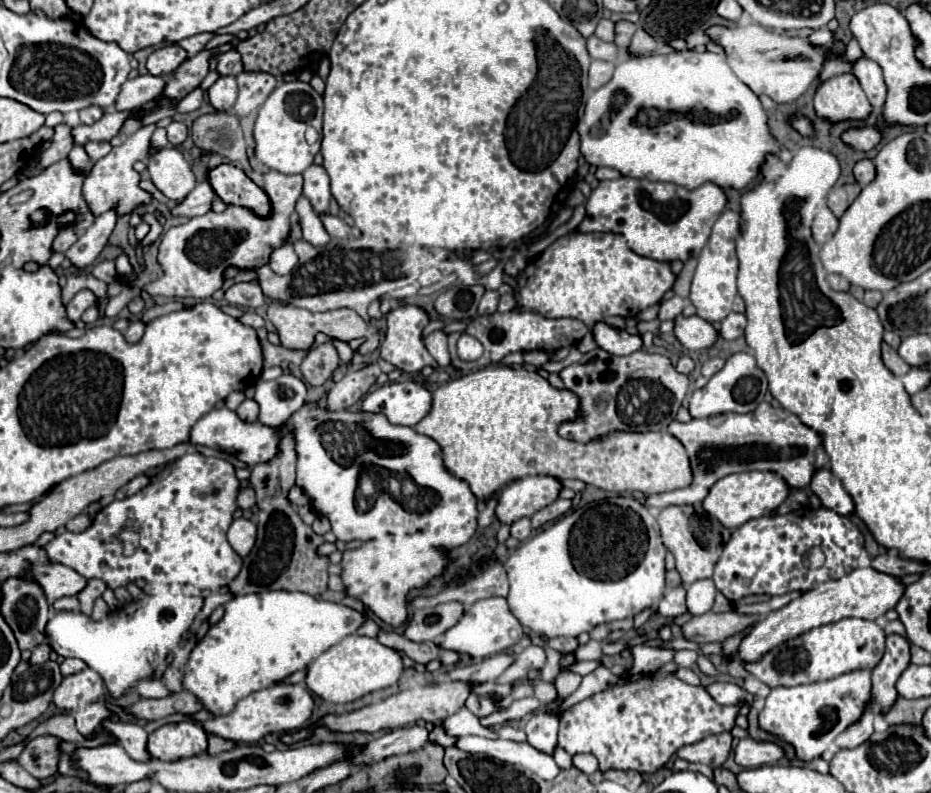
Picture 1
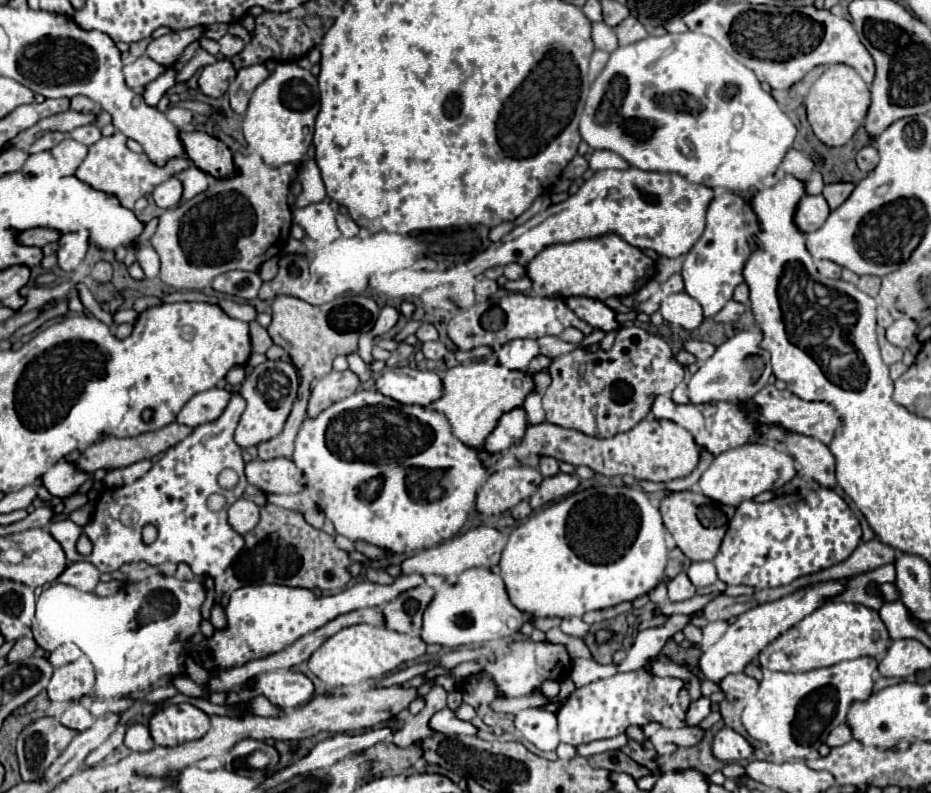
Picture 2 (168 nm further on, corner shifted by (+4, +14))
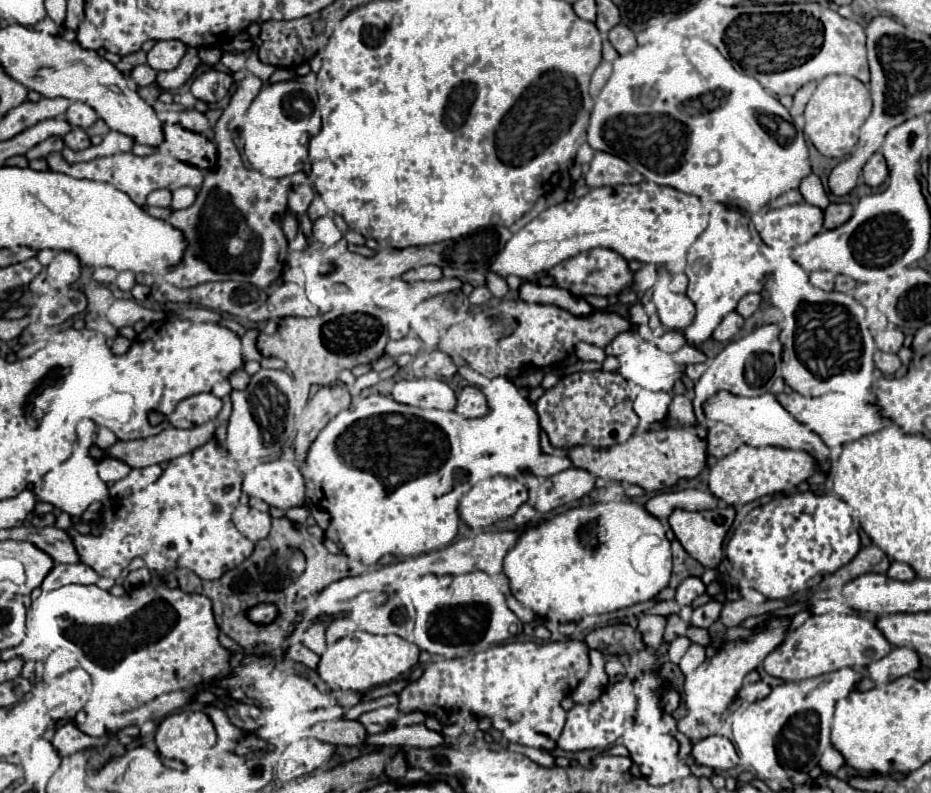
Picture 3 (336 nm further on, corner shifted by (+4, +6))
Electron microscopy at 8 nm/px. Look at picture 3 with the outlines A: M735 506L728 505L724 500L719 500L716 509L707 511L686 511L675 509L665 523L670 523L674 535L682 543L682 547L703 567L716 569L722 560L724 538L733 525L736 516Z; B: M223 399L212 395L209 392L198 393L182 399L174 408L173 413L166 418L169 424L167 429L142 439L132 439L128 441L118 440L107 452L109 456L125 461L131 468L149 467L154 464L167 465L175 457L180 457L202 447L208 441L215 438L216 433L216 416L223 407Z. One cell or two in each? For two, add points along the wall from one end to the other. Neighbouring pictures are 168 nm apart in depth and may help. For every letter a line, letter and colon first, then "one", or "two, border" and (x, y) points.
A: one
B: two, border (214, 420), (210, 419), (189, 428), (169, 426)

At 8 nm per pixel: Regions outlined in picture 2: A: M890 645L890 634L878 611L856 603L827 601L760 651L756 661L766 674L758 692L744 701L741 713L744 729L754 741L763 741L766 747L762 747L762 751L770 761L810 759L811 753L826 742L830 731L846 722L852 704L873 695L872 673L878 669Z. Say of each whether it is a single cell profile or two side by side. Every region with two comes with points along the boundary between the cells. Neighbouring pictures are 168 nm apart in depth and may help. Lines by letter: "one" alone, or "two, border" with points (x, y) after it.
A: two, border (879, 659), (862, 655), (840, 660), (829, 667), (766, 673)

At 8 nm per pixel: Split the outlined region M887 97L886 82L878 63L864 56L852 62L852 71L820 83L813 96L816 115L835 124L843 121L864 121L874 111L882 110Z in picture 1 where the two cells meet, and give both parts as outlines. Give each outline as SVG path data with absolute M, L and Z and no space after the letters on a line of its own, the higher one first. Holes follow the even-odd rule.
M863 56L852 62L851 73L858 79L873 110L882 110L887 97L887 88L882 68L878 63Z
M843 73L820 83L813 96L816 115L835 124L843 121L864 121L874 113L854 74Z

